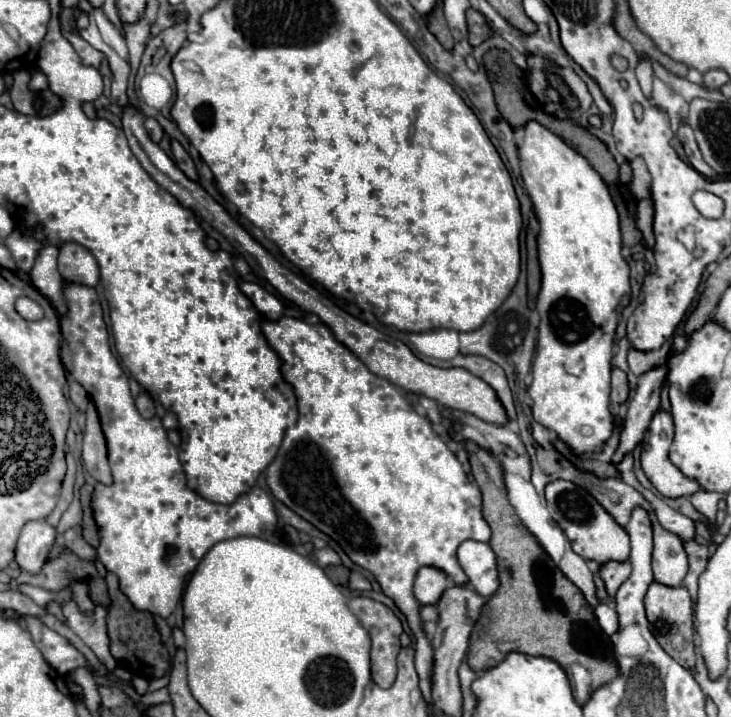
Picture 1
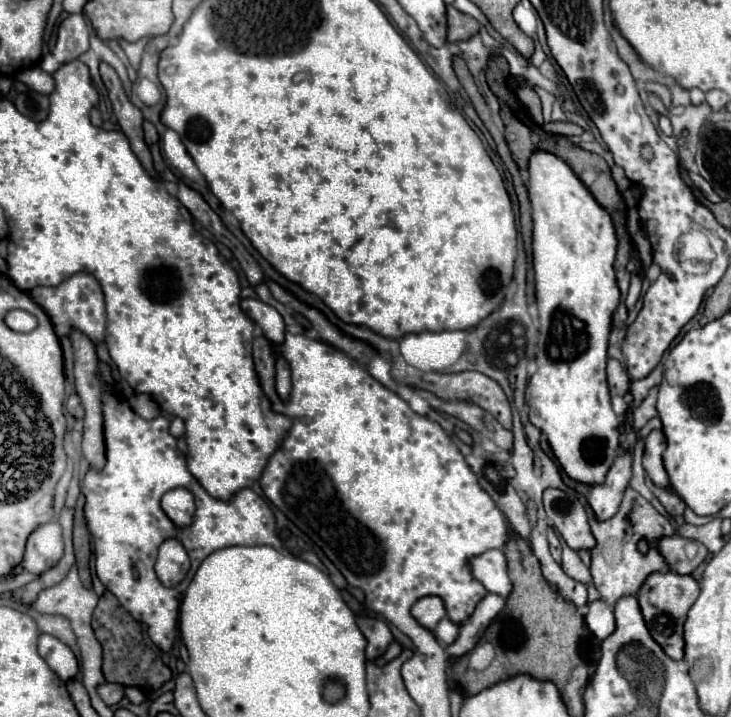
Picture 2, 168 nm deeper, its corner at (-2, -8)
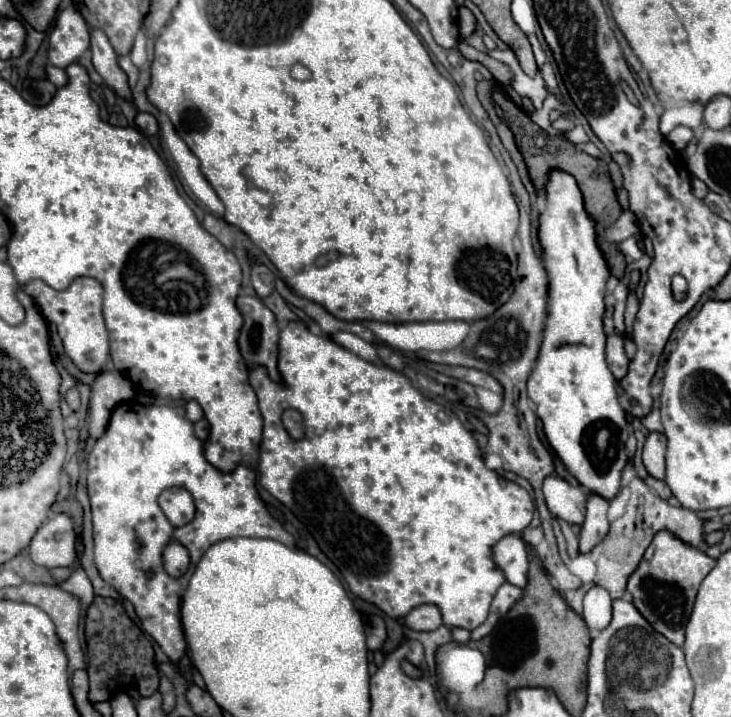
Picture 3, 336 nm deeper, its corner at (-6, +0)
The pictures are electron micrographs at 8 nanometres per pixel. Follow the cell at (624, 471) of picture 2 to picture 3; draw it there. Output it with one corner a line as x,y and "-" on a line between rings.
588,495
588,507
586,507
586,519
582,523
580,531
580,545
578,551
580,555
590,553
608,533
608,501
598,497
598,495

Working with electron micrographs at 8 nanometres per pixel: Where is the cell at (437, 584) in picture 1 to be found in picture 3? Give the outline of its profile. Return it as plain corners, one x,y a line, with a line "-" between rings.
420,605
404,617
404,625
412,631
434,631
442,625
442,615
436,605

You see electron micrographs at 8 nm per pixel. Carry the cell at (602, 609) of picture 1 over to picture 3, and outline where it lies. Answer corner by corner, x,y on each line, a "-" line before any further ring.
592,587
584,595
584,621
592,631
602,631
612,617
612,599
602,587

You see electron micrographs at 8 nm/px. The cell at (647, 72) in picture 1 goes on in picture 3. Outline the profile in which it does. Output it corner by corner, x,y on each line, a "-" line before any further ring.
676,127
676,129
666,137
666,141
668,141
676,151
682,153
682,151
688,147
688,143
694,141
694,137
696,137
696,133
694,133
690,127

